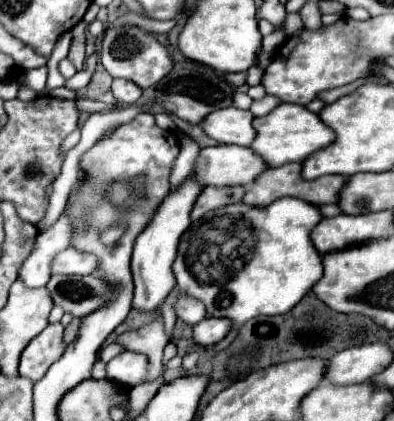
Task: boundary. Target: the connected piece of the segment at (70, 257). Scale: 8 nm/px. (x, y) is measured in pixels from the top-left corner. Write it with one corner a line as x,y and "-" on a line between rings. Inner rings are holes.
67,249
59,253
53,261
53,273
67,273
67,275
89,275
99,269
97,257
91,253
83,253
77,249

